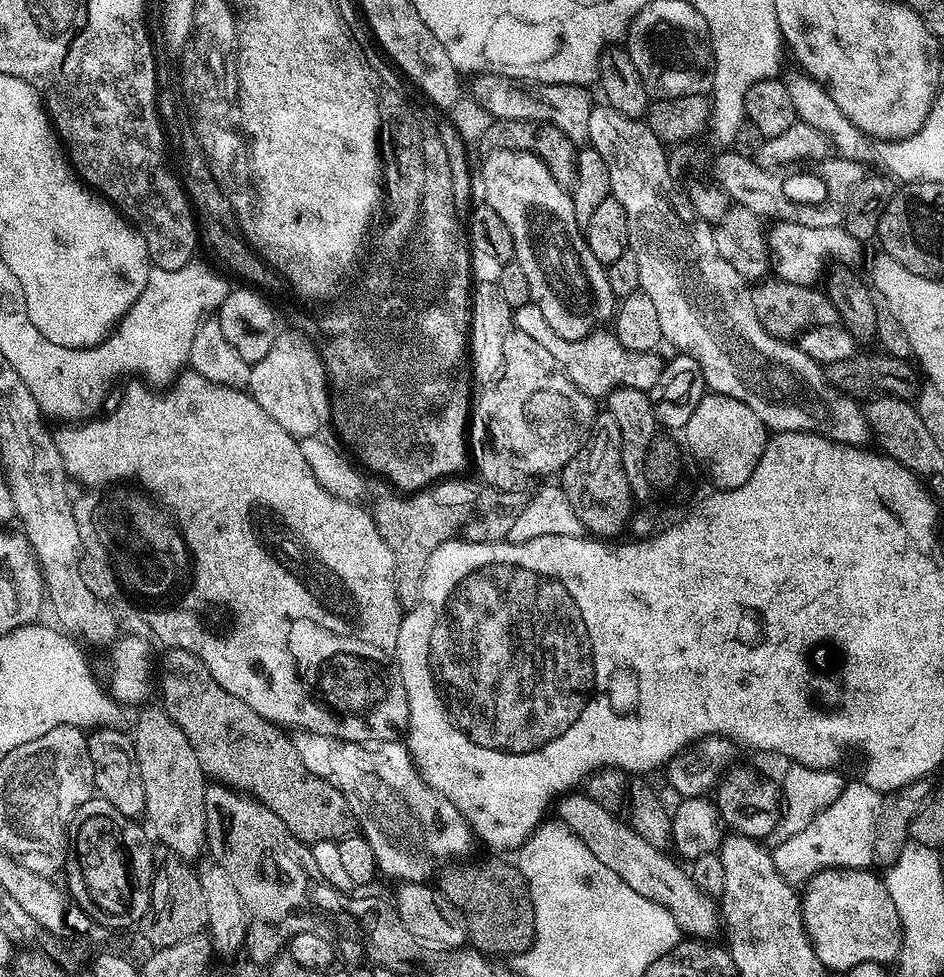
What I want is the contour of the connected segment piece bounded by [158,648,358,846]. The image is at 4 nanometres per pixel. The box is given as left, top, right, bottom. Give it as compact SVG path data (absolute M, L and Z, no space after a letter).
M170 648L163 654L165 656L161 660L159 657L158 660L158 692L160 688L160 696L164 699L162 707L168 717L176 723L178 730L186 734L186 742L194 746L198 766L202 766L209 781L243 792L245 796L250 796L274 810L274 814L278 814L278 818L286 822L286 830L290 830L290 834L305 845L310 846L323 840L339 842L357 831L358 817L352 812L346 798L337 788L330 786L330 782L310 774L310 770L302 766L302 758L298 758L291 737L282 733L285 731L272 721L262 718L258 710L250 710L250 706L246 706L242 698L234 698L230 690L222 690L222 686L214 682L214 674L210 674L210 670L206 670L206 666L194 654L181 648Z

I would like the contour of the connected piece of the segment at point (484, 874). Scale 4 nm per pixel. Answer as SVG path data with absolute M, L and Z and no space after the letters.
M476 860L473 864L452 862L438 872L441 894L463 912L468 923L468 940L471 947L485 953L524 951L536 935L534 908L526 882L515 863L504 860Z

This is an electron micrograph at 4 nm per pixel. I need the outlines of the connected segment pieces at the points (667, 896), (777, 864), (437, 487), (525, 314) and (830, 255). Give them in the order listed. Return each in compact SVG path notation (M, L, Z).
M576 790L565 795L559 804L559 819L563 820L566 826L570 826L570 830L574 830L574 834L578 834L578 838L582 838L582 842L586 842L590 854L594 854L594 858L598 858L598 862L602 862L602 866L606 866L606 870L614 870L614 874L618 874L618 878L622 878L622 882L627 888L634 890L634 894L642 894L642 898L665 908L672 915L674 922L680 927L681 933L685 937L712 938L716 927L718 929L721 927L722 917L718 911L717 901L695 885L689 869L679 859L671 860L671 855L667 851L650 846L650 843L636 833L628 822L620 824L621 817L617 813L602 810L602 806L598 806L598 802L594 802L583 791Z
M859 782L845 783L842 794L838 794L830 807L819 812L806 830L771 849L774 870L788 884L800 886L825 868L871 869L874 864L875 816L879 812L881 799L881 793L870 786Z
M445 478L411 494L380 496L370 505L378 534L386 546L390 546L390 554L394 554L396 576L400 580L423 573L430 554L447 540L459 538L475 544L507 541L510 526L514 526L514 518L520 513L522 500L512 492L499 492L476 480L460 479L464 478Z
M531 302L515 309L514 328L521 337L533 340L538 346L546 346L546 350L550 350L550 354L554 354L554 358L560 363L560 370L565 372L586 395L593 398L607 397L612 389L619 386L648 392L658 382L658 374L662 374L666 363L665 357L656 356L660 354L655 351L626 350L626 346L618 342L615 331L612 330L608 332L594 330L581 340L562 338L562 334L554 334L554 330L550 330L546 318L542 318L542 310L538 310L538 306Z
M777 223L768 234L769 249L773 257L778 258L779 279L788 284L813 287L826 264L840 258L844 266L852 263L860 256L861 241L855 240L842 226L810 227L798 223Z

